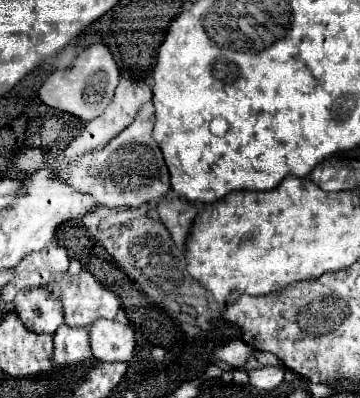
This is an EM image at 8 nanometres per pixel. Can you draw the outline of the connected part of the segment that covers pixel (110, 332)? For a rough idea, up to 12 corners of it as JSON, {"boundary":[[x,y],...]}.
{"boundary":[[116,319],[86,327],[92,355],[130,361],[134,331]]}

